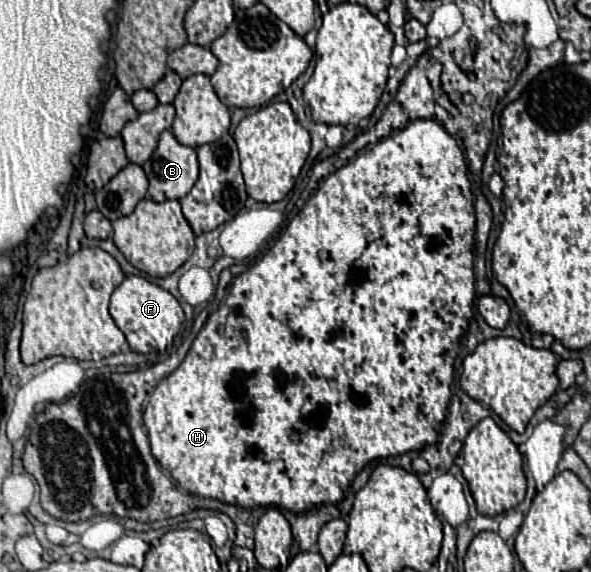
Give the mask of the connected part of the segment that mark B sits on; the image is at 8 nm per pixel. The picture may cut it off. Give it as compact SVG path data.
M170 130L160 134L160 142L154 150L154 154L150 156L148 162L144 162L144 172L148 176L150 188L148 194L154 202L164 202L164 200L180 200L184 198L190 188L194 186L194 182L198 180L198 158L196 158L196 150L182 146L174 134Z

